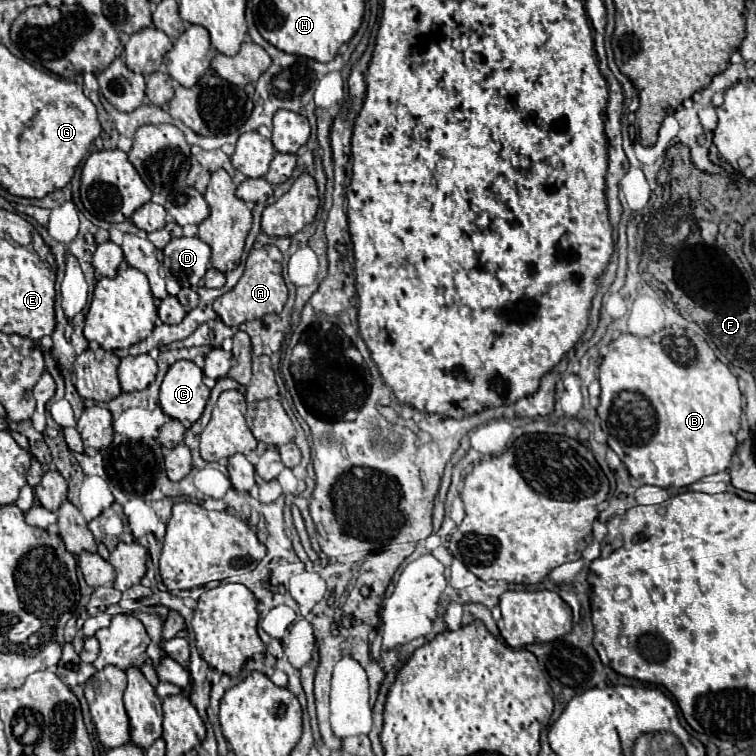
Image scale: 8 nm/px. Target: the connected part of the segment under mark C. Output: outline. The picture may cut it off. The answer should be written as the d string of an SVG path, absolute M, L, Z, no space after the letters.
M176 360L160 386L162 410L180 422L196 422L206 406L210 390L202 382L202 370L190 360Z

